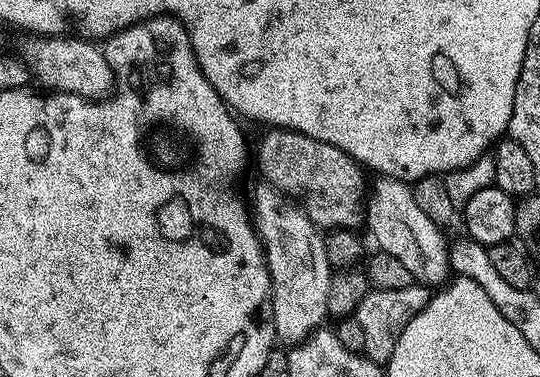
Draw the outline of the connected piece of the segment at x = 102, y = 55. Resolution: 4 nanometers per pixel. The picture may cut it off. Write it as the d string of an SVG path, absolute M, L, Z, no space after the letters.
M61 35L27 39L30 40L20 50L20 58L25 61L31 76L37 82L39 79L47 92L63 91L69 95L79 95L81 99L102 101L115 90L114 74L110 71L106 52L97 42Z

